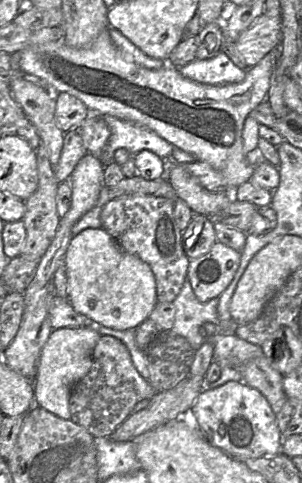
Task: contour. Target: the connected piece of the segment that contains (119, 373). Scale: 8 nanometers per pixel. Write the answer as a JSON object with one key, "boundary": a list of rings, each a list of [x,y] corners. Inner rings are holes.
{"boundary":[[[101,335],[93,350],[89,372],[71,389],[69,409],[71,420],[84,427],[94,437],[110,437],[114,430],[132,413],[133,407],[143,399],[151,399],[157,391],[135,368],[125,344],[110,335]]]}

